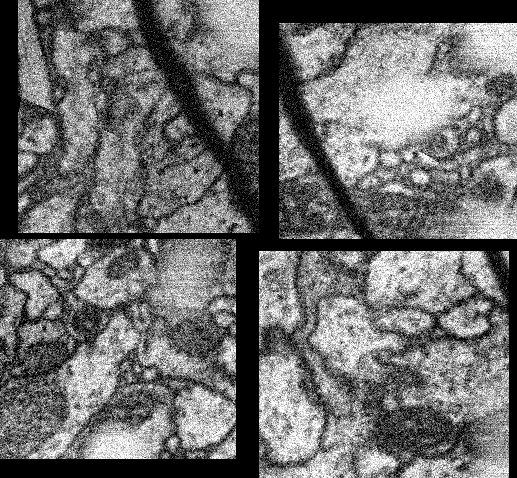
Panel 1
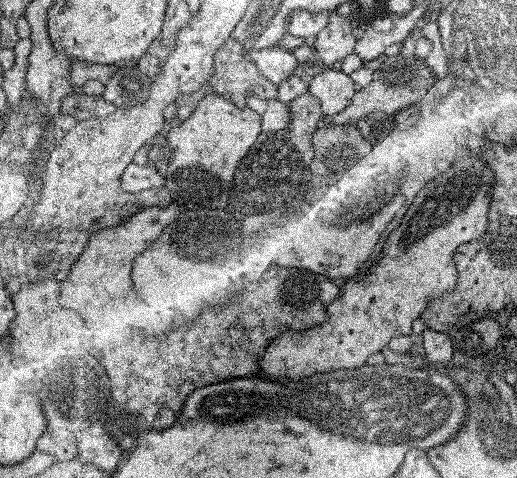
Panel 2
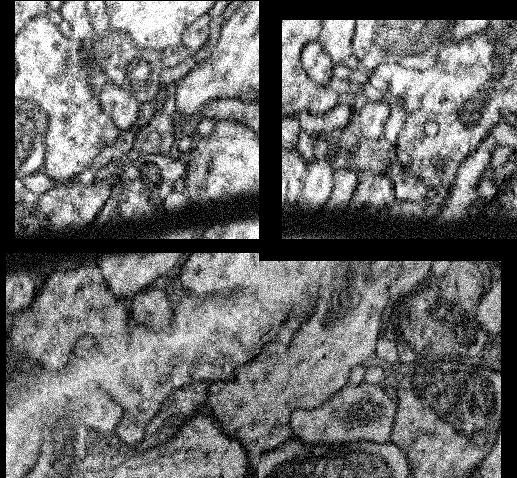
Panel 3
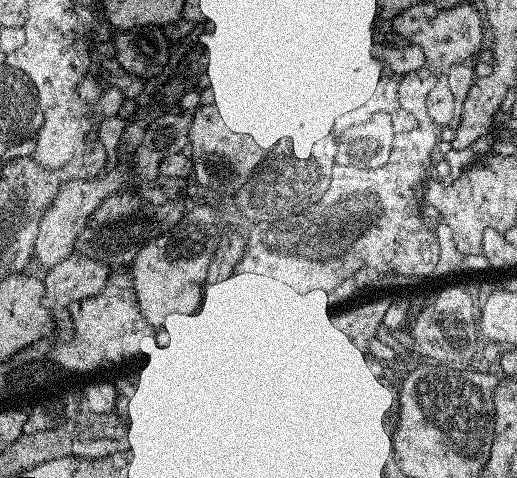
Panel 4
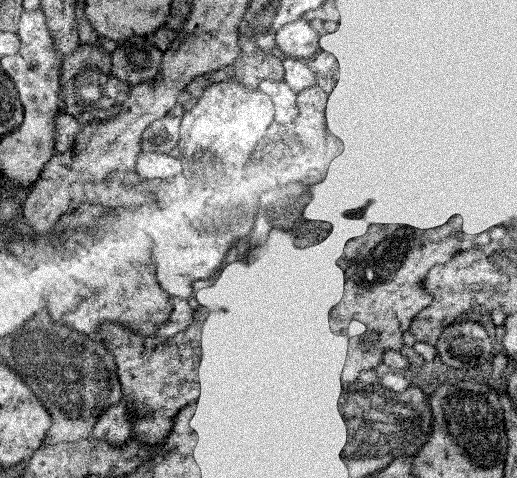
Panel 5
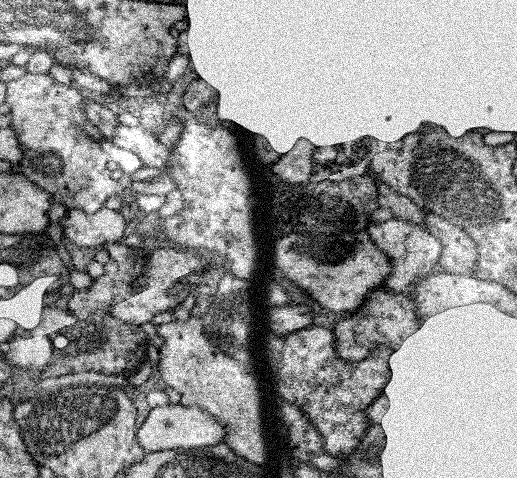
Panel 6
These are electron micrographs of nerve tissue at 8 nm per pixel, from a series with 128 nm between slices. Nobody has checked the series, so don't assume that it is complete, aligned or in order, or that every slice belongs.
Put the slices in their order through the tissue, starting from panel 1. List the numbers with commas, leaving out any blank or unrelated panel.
1, 2, 5, 4, 3, 6

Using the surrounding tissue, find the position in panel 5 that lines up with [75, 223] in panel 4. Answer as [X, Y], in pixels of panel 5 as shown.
[61, 211]

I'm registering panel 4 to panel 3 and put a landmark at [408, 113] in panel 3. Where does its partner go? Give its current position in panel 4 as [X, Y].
[406, 60]

